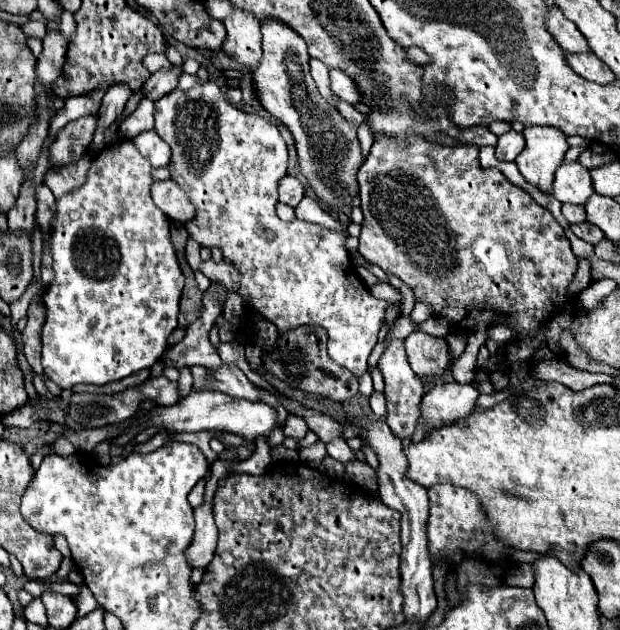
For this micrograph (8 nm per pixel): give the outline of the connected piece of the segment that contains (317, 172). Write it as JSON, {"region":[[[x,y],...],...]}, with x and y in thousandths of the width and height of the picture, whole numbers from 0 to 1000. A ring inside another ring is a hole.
{"region":[[[426,30],[419,46],[423,94],[416,106],[406,110],[406,132],[419,167],[471,208],[487,278],[500,287],[513,316],[529,325],[568,325],[577,297],[574,271],[587,256],[574,205],[558,195],[545,176],[535,176],[523,157],[516,157],[510,132],[500,122],[494,65],[452,30]]]}

